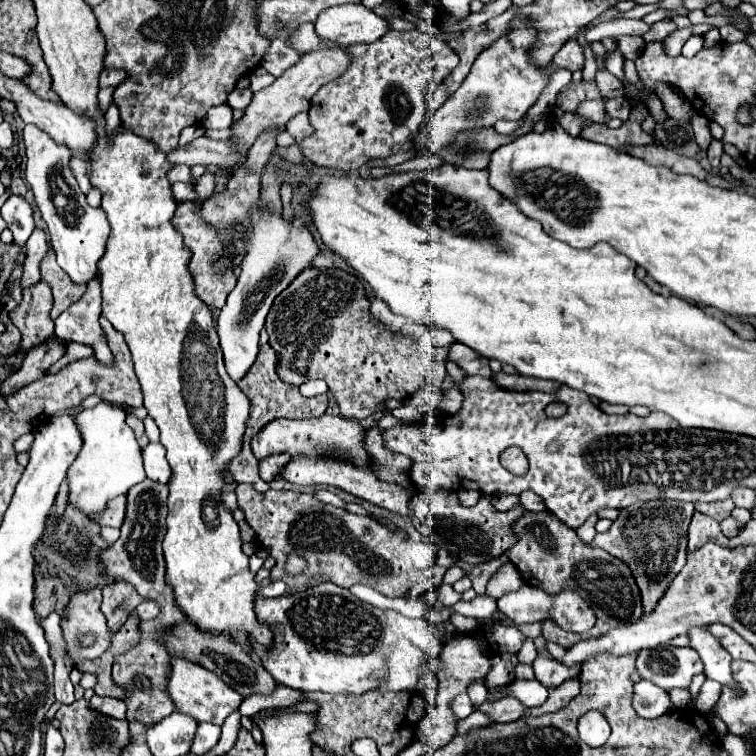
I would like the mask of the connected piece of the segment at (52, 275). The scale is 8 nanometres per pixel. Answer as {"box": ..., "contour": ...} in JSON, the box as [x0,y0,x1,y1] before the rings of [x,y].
{"box":[41,251,85,319],"contour":[[[49,251],[47,257],[41,261],[41,279],[47,281],[53,289],[55,303],[51,309],[51,319],[57,319],[65,309],[69,309],[85,293],[85,287],[75,285],[69,279],[69,275],[57,265],[53,251]]]}

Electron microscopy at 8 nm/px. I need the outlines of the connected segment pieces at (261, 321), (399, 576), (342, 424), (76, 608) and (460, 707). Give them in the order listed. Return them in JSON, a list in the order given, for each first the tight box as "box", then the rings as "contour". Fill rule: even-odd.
[{"box":[217,209,319,381],"contour":[[[253,209],[247,219],[251,229],[247,239],[247,255],[241,263],[241,275],[235,289],[229,293],[225,307],[217,317],[217,335],[221,341],[227,373],[233,381],[239,381],[253,365],[259,353],[259,331],[265,325],[267,311],[273,299],[291,283],[291,279],[311,265],[311,259],[319,253],[317,243],[305,227],[287,223],[281,215]]]},{"box":[235,483,447,597],"contour":[[[247,483],[237,485],[235,493],[239,507],[245,511],[245,521],[255,531],[257,541],[277,561],[269,579],[289,585],[289,595],[305,591],[309,579],[323,575],[341,587],[363,583],[387,597],[411,597],[413,593],[425,593],[439,587],[447,571],[437,563],[433,563],[429,569],[415,569],[405,557],[407,541],[403,531],[393,533],[367,517],[347,517],[345,509],[317,501],[313,495],[275,489],[259,493]],[[289,551],[303,551],[303,557],[309,561],[309,569],[297,581],[291,581],[283,571],[283,561]]]},{"box":[251,415,373,473],"contour":[[[323,415],[319,419],[277,419],[267,423],[251,441],[251,449],[253,455],[257,459],[265,459],[277,453],[289,453],[291,457],[309,457],[309,459],[317,459],[317,457],[325,457],[325,459],[333,459],[333,461],[345,461],[351,465],[357,465],[365,471],[373,473],[373,461],[371,455],[365,447],[365,433],[367,429],[363,429],[363,425],[355,419],[345,419],[345,417],[331,417],[331,415]]]},{"box":[61,589,113,663],"contour":[[[81,589],[69,597],[65,615],[61,617],[61,631],[67,643],[67,653],[75,663],[97,659],[109,649],[113,633],[101,613],[101,589]],[[81,631],[93,631],[97,635],[97,643],[89,649],[81,649],[77,645],[77,635]]]},{"box":[453,695,473,719],"contour":[[[467,695],[457,697],[457,699],[453,701],[453,713],[455,713],[457,717],[461,717],[461,719],[465,719],[469,713],[473,713],[473,707],[471,707],[471,701],[469,701]]]}]

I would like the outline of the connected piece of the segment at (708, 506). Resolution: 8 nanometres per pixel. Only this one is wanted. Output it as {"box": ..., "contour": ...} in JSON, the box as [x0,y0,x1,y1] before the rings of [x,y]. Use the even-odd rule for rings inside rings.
{"box":[695,499,735,521],"contour":[[[731,499],[715,501],[715,503],[697,503],[697,505],[695,505],[697,511],[701,511],[701,513],[705,513],[705,515],[717,519],[717,521],[723,521],[725,517],[729,517],[731,511],[733,511],[733,507],[735,507],[735,505],[733,505]]]}

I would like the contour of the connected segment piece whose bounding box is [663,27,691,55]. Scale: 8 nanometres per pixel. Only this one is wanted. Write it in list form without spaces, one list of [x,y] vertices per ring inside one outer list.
[[[687,27],[687,29],[677,29],[675,33],[671,33],[671,35],[663,41],[663,45],[665,45],[667,53],[679,55],[679,53],[681,53],[681,47],[685,45],[685,41],[687,41],[689,37],[691,37],[691,27]]]

